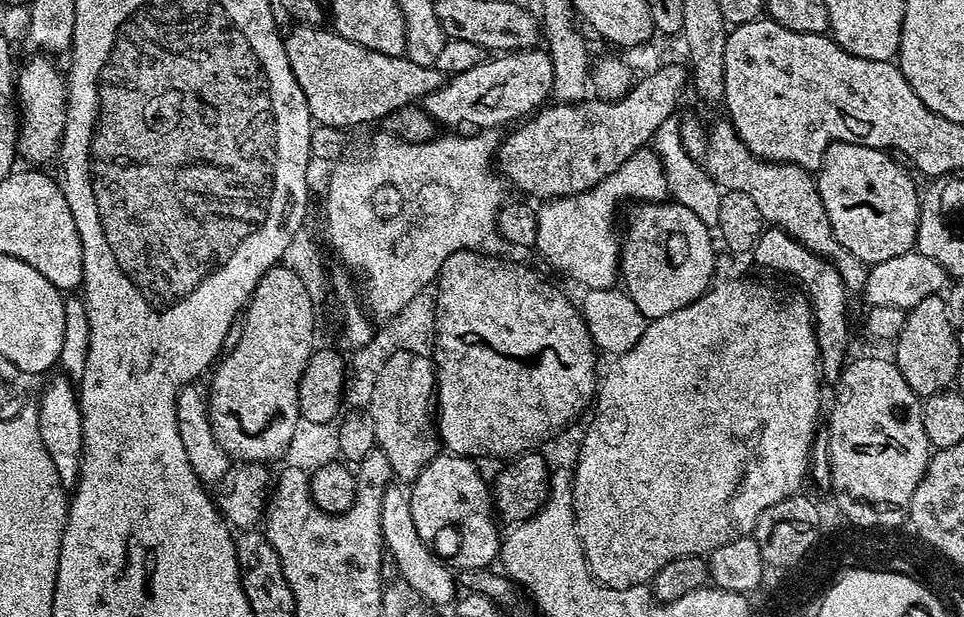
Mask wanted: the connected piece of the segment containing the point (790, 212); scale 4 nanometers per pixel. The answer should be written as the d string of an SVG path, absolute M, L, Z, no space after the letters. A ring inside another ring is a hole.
M721 118L709 130L700 120L685 119L680 125L682 146L690 158L704 168L710 179L715 180L721 189L729 192L750 194L758 205L758 214L762 214L765 225L780 228L790 234L806 250L830 260L840 271L844 287L849 293L856 294L867 282L869 265L863 264L854 254L850 254L834 238L826 206L822 206L820 191L816 189L816 176L807 168L796 164L776 164L773 160L761 160L745 146L742 138L727 119Z

